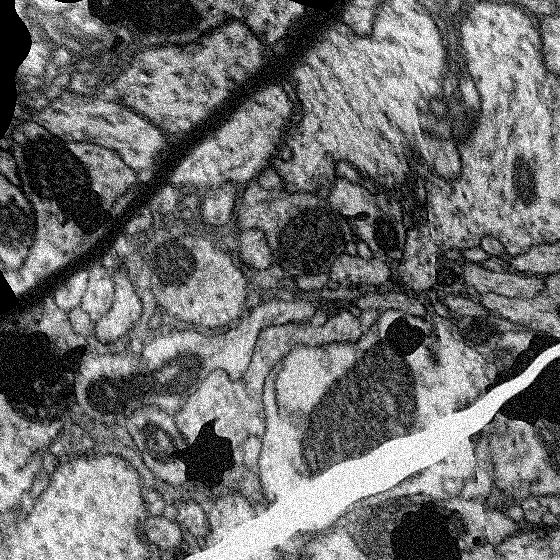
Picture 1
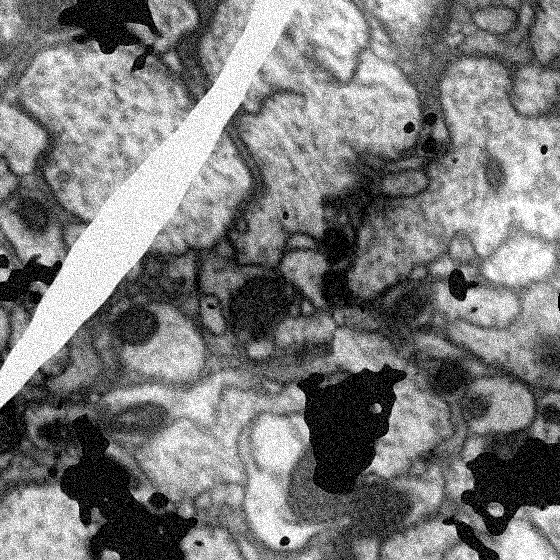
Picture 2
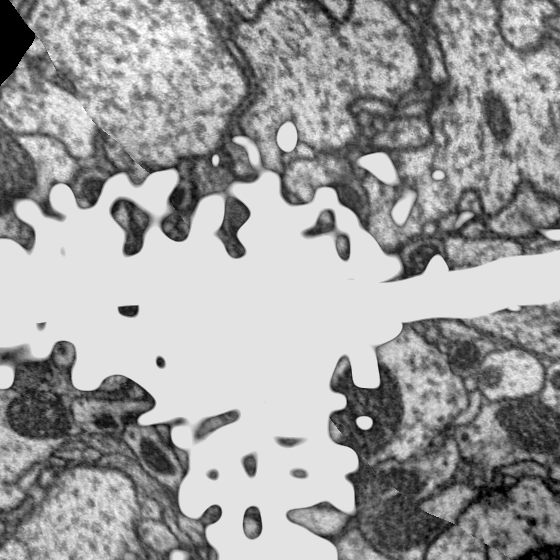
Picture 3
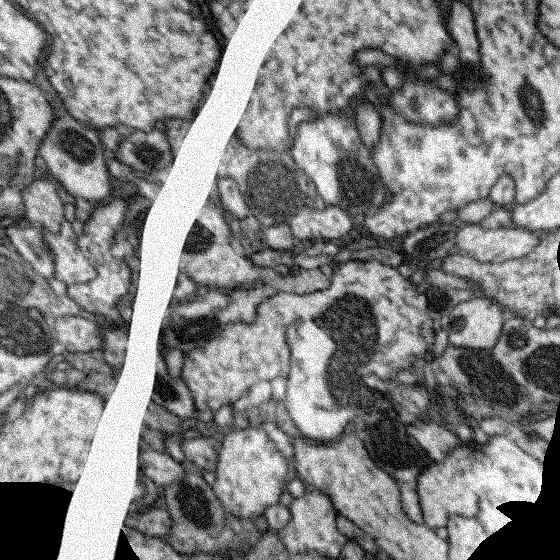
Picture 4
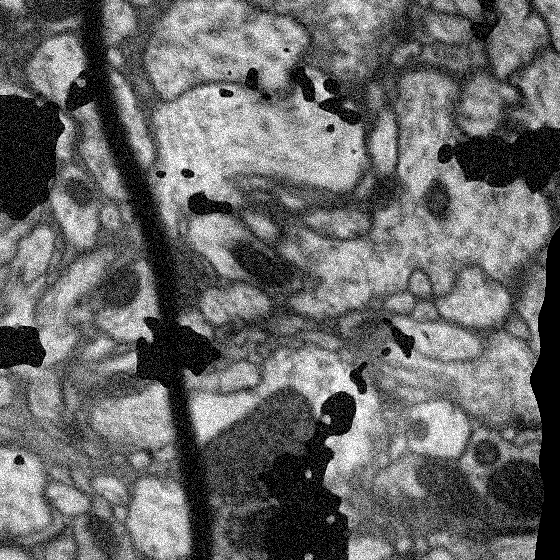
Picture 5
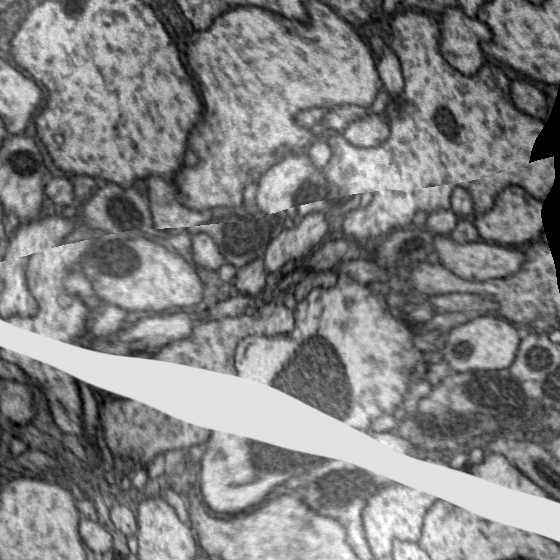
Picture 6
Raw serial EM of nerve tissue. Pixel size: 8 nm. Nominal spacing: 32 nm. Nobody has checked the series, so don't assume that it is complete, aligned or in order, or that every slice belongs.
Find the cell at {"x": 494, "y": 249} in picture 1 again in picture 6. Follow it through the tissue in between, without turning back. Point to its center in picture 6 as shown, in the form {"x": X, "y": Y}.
{"x": 463, "y": 204}

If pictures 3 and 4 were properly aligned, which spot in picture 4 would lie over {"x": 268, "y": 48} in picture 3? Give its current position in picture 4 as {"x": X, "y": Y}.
{"x": 239, "y": 10}

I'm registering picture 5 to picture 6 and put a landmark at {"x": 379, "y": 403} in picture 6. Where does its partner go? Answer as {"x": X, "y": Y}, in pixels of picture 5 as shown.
{"x": 339, "y": 466}

